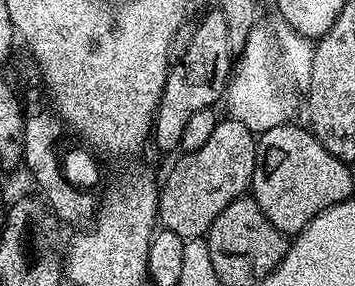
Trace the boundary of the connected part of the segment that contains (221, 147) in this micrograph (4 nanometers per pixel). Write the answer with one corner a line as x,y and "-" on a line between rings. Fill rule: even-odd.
230,117
220,118
209,141
205,141
201,149
180,154
167,180
161,183
158,222
185,241
204,238
217,213
221,213
225,205
240,198
250,188
256,142
256,136
241,125
241,121

